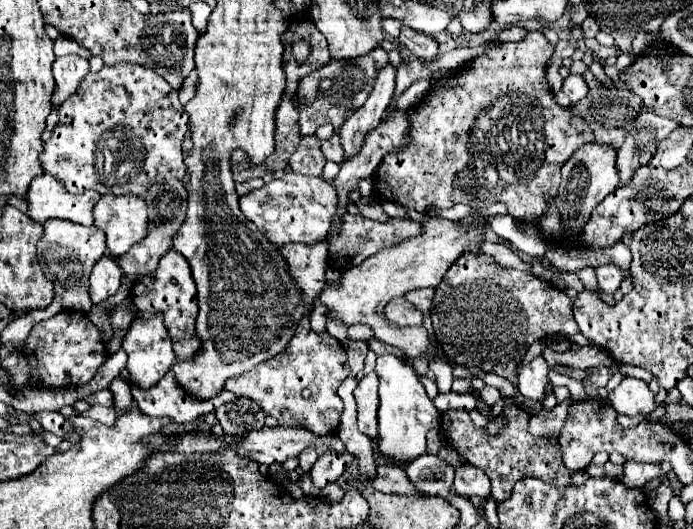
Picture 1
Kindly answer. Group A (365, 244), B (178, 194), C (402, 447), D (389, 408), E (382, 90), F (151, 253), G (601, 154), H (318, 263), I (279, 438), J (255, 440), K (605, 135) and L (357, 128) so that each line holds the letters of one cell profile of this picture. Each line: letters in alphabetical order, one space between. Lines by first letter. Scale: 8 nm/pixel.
A
B F
C D
E L
G
H
I J
K

